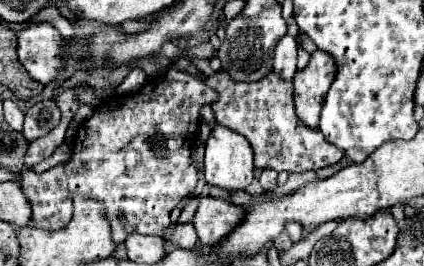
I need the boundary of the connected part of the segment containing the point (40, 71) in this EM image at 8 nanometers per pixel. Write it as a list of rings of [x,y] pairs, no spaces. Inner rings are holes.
[[[49,22],[31,24],[17,34],[19,62],[25,66],[29,76],[41,84],[49,84],[57,78],[65,66],[63,56],[65,38]]]

